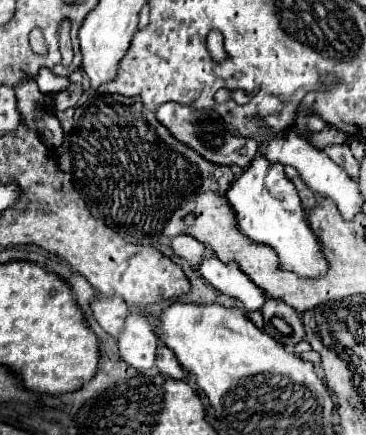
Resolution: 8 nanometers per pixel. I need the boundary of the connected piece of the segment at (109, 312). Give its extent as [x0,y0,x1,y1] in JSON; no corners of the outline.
[92,297,130,339]

